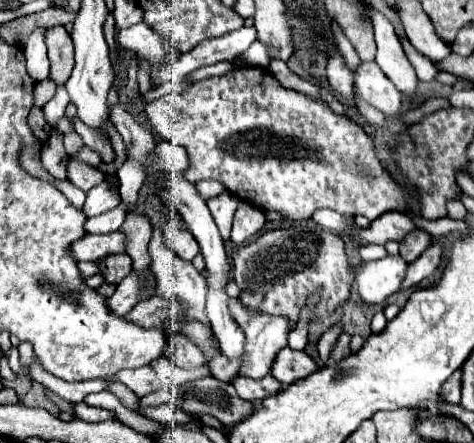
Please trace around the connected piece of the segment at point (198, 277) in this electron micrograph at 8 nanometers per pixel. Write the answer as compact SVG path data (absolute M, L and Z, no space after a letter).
M152 226L152 240L148 246L150 252L150 260L152 260L152 272L158 280L158 294L164 296L170 302L178 302L186 308L184 318L186 320L200 320L204 324L208 324L206 318L206 278L186 260L178 258L168 246L166 242L162 242L162 228L160 226Z

